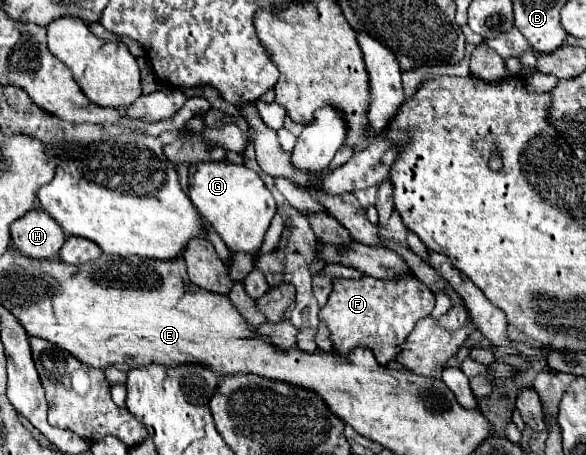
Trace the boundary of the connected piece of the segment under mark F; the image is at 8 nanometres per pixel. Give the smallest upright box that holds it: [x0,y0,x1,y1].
[318,275,434,365]

